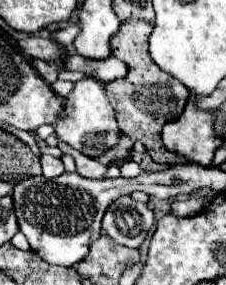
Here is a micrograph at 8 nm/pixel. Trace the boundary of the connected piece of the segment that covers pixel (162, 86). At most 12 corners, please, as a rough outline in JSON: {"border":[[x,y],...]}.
{"border":[[123,20],[111,54],[129,66],[103,86],[119,130],[159,164],[161,128],[189,90],[153,64],[153,26]]}

